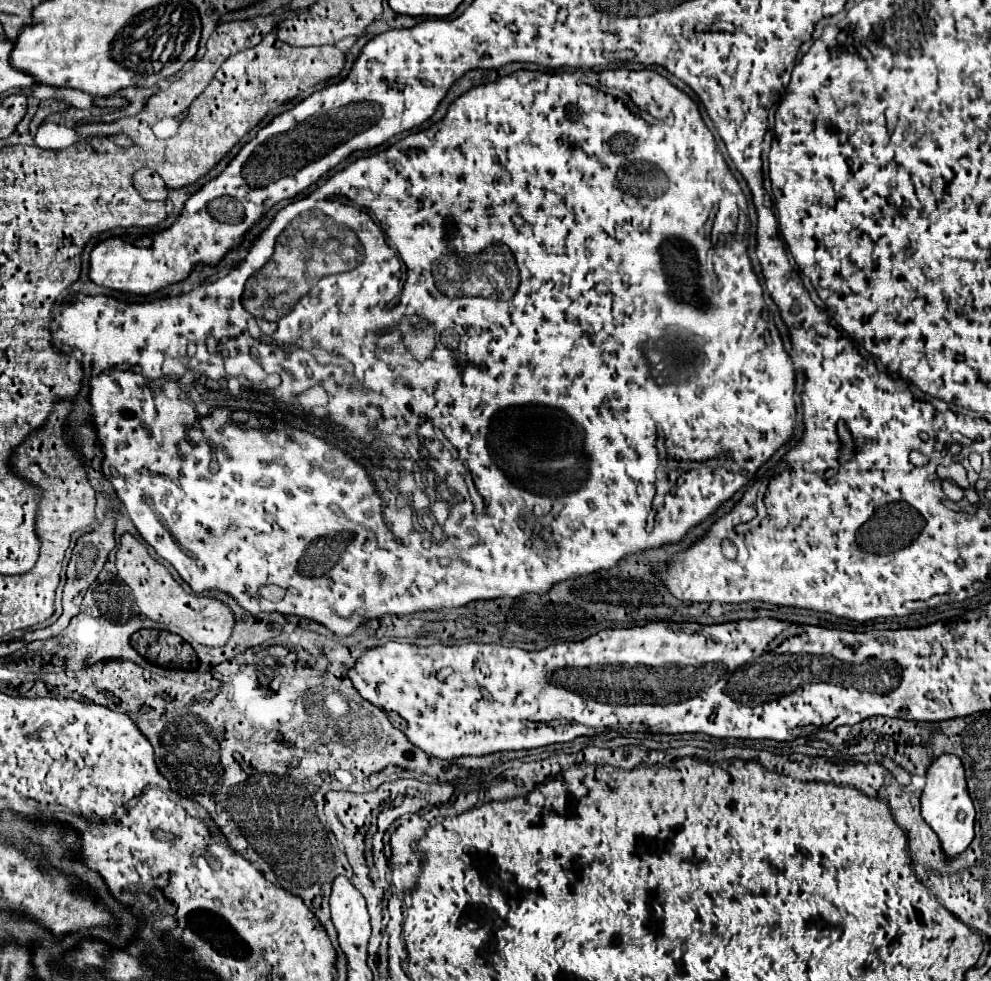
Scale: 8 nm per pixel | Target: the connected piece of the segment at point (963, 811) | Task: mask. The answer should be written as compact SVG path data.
M946 753L930 763L930 767L926 771L926 787L922 789L922 795L920 795L920 811L922 811L924 821L940 837L946 855L954 857L960 851L964 851L968 847L968 843L972 843L972 839L974 839L974 805L968 795L962 761L956 755Z

